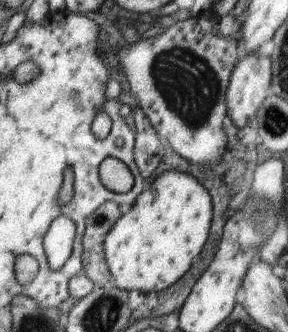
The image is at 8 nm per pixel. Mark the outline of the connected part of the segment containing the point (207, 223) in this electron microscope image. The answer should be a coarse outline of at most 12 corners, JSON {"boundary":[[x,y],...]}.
{"boundary":[[174,169],[106,237],[113,284],[174,286],[202,254],[214,199]]}

